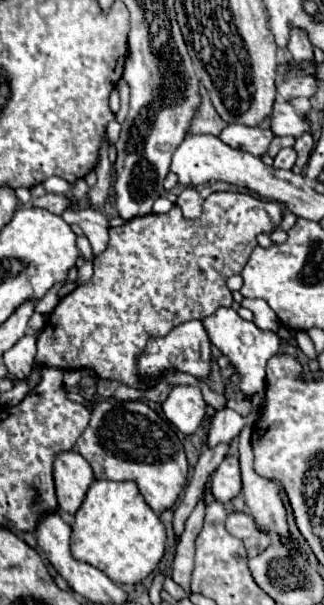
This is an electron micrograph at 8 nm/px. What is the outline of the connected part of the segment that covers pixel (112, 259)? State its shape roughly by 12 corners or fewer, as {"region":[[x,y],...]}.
{"region":[[211,193],[109,231],[35,363],[145,389],[149,337],[231,307],[283,203]]}

